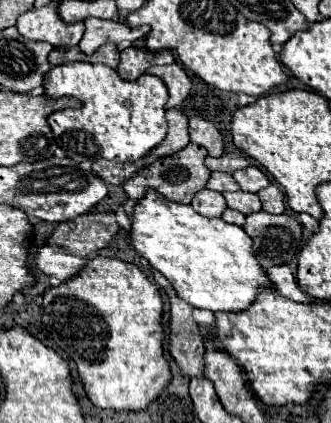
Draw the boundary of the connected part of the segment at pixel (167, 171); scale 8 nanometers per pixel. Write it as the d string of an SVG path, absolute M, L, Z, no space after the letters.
M188 143L178 153L168 155L168 157L162 157L162 159L156 159L156 163L144 167L130 181L126 181L122 187L124 187L124 191L128 193L130 199L140 199L146 193L148 187L156 187L156 191L162 193L166 199L172 199L172 201L178 201L178 203L190 203L192 195L196 191L204 189L204 185L206 185L206 181L210 177L210 171L204 167L204 157L206 155L208 153L206 153L204 147L194 145L194 143Z

